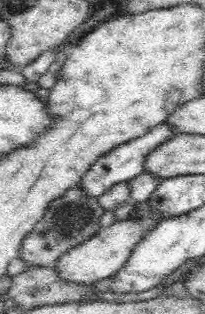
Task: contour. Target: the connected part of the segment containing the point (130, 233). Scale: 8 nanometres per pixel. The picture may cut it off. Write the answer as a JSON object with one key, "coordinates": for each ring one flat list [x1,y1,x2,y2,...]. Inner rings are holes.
{"coordinates":[[147,202,134,204,137,207,137,218,114,221,111,226,102,228,96,236,60,255,56,259,56,264,52,265,56,270,56,276,64,279,64,282,90,287,94,284,104,284,108,278,116,273,126,263,128,255,134,250,140,239,162,219,157,213,151,211]]}

